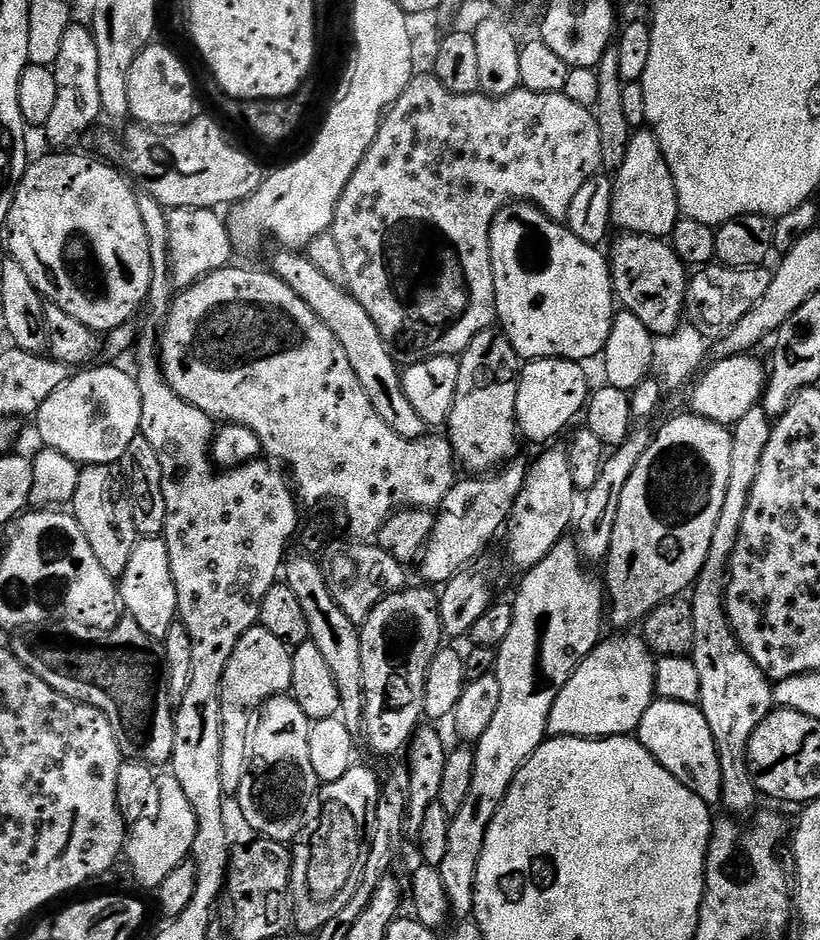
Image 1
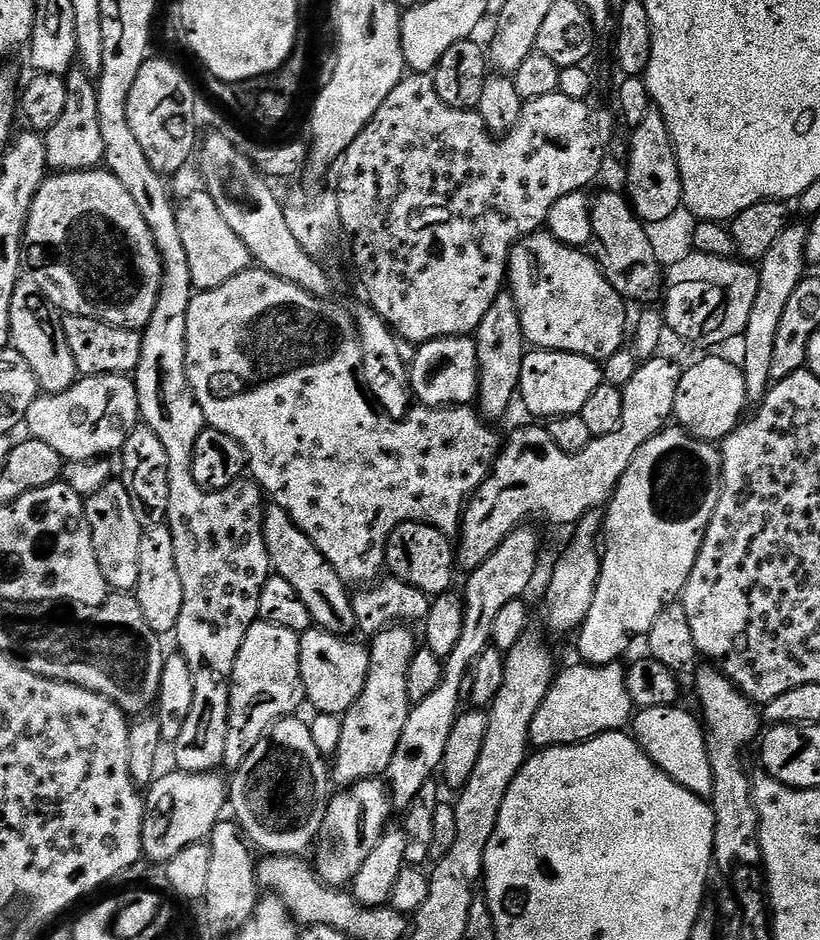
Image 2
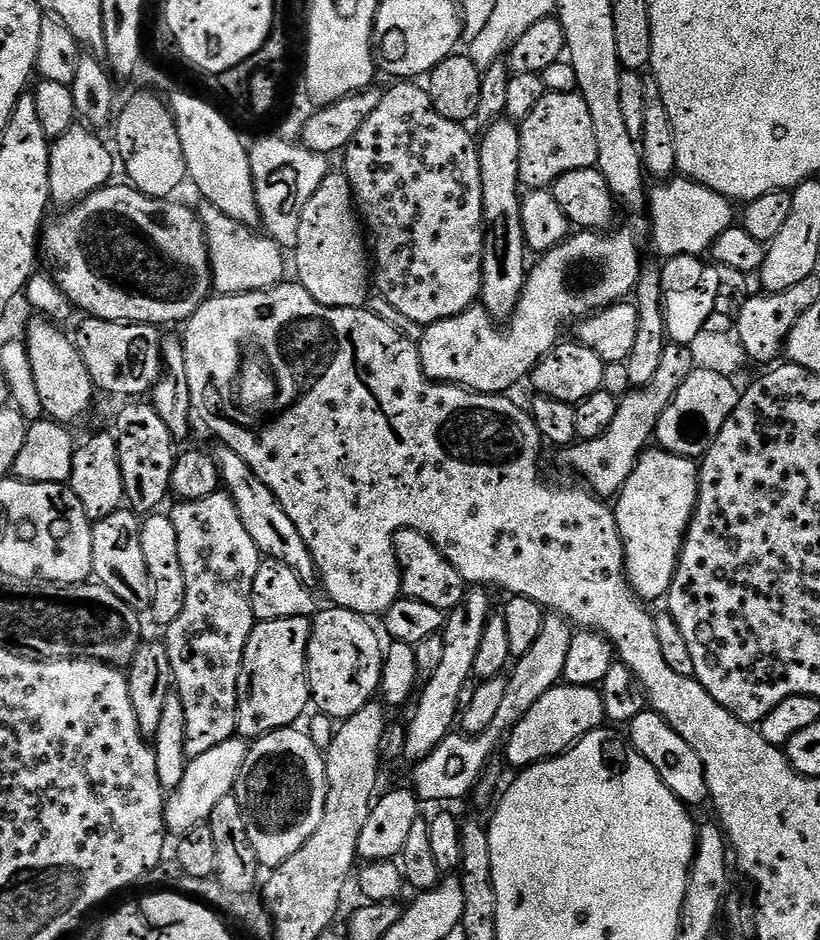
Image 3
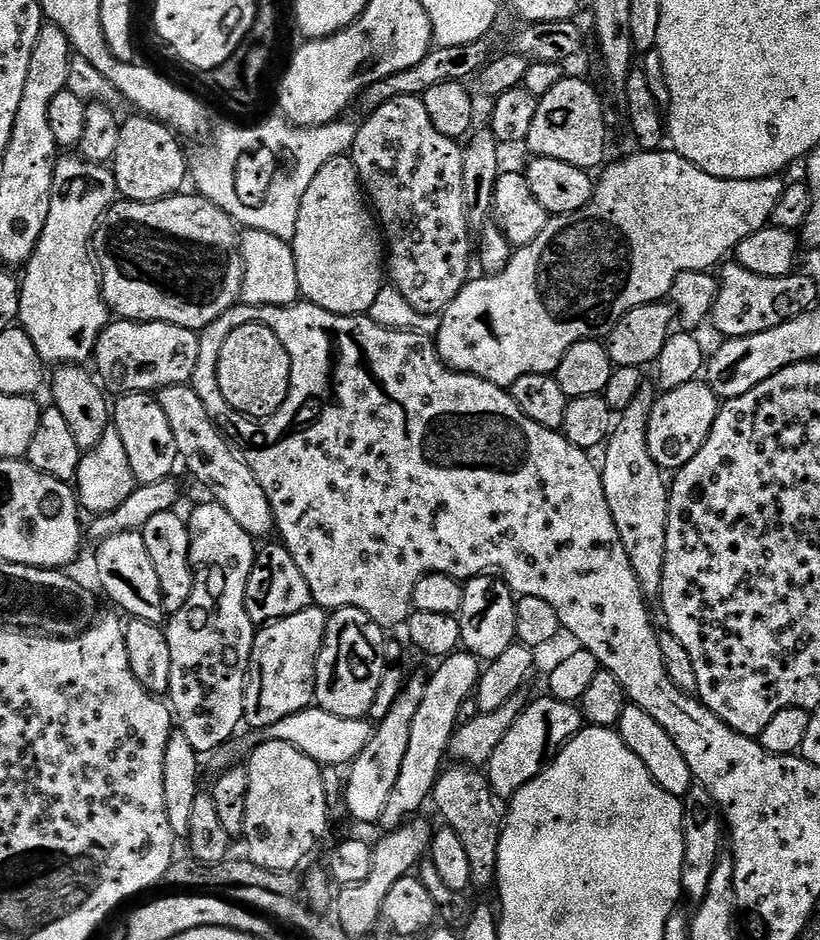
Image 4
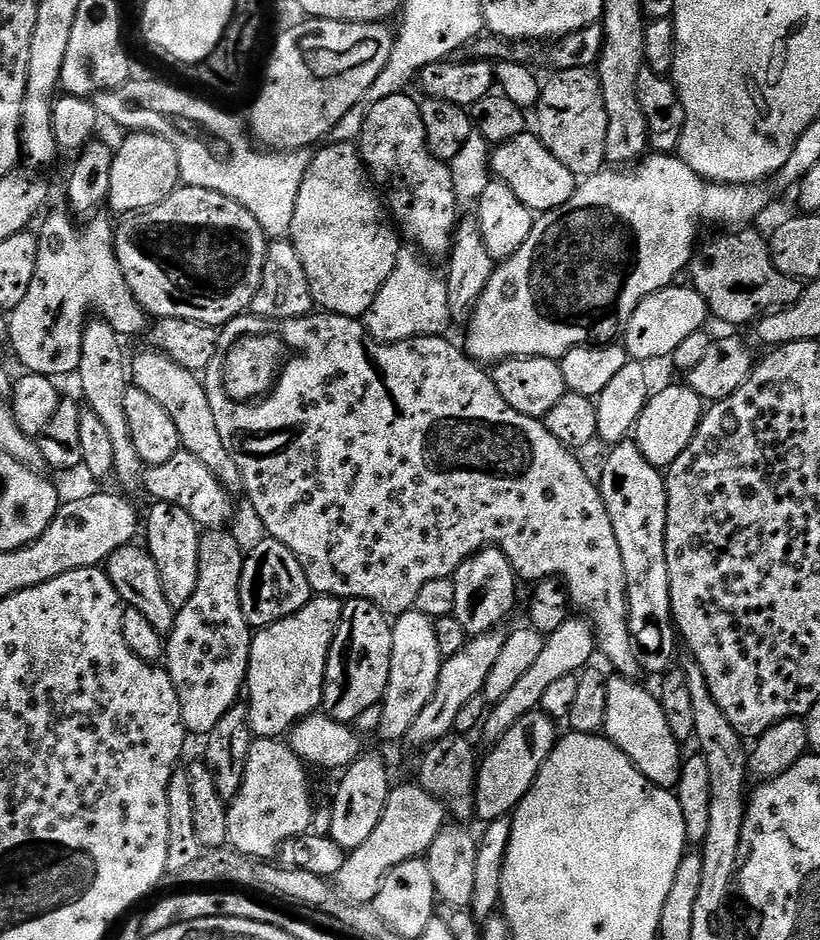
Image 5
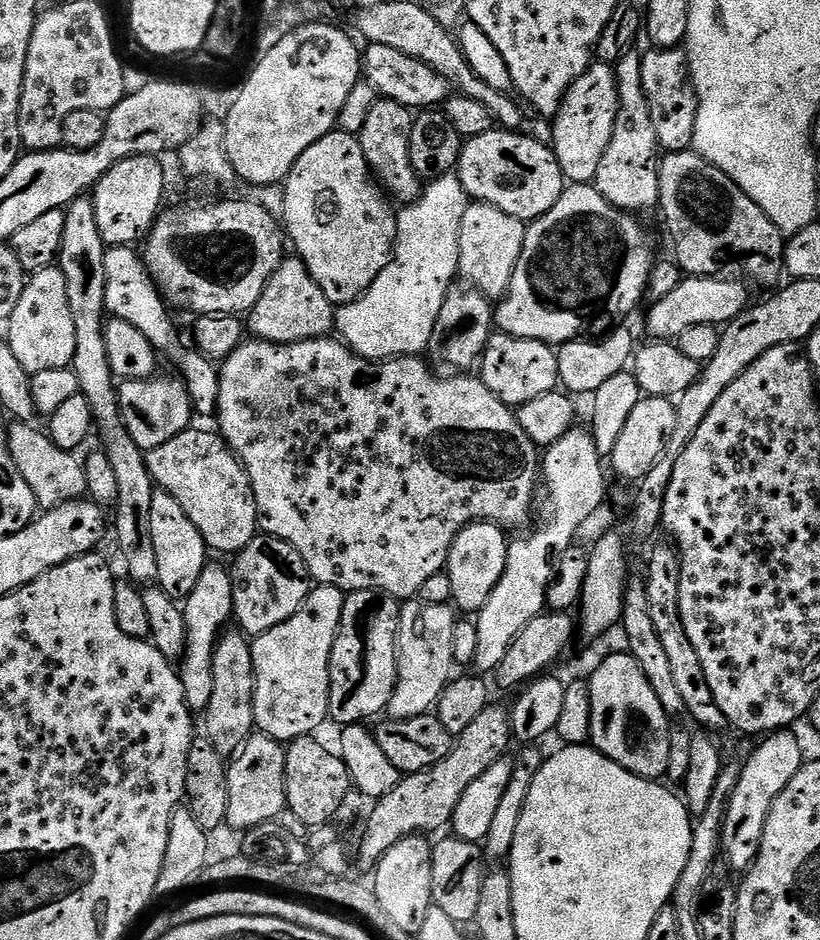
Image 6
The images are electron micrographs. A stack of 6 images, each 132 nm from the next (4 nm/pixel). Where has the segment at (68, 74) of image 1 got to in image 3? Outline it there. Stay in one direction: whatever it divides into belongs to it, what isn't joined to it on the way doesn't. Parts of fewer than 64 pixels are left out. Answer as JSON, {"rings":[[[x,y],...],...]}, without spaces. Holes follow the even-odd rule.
{"rings":[[[74,126],[70,130],[66,130],[66,134],[51,141],[50,190],[53,205],[61,204],[59,207],[67,210],[73,204],[105,187],[113,179],[112,171],[115,168],[117,171],[118,168],[113,149],[109,145],[108,149],[96,136],[99,135],[87,126]]]}

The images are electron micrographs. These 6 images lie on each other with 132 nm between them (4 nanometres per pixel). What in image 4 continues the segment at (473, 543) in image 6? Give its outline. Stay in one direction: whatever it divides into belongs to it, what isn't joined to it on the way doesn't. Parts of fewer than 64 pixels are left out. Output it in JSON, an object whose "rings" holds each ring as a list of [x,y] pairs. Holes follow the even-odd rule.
{"rings":[[[485,574],[467,581],[462,594],[462,610],[458,617],[463,651],[469,652],[481,662],[487,662],[510,650],[510,646],[517,643],[516,602],[517,597],[512,587],[495,575]]]}

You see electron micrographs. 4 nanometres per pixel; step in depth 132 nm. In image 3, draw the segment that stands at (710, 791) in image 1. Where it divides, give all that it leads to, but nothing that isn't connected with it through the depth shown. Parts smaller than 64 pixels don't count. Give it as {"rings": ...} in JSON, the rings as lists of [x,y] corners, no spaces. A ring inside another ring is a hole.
{"rings":[[[651,710],[639,712],[627,725],[626,736],[638,754],[642,754],[642,758],[646,758],[646,762],[658,770],[662,782],[670,786],[683,804],[695,806],[709,799],[702,758],[698,758],[694,746],[690,746],[690,742],[686,742],[686,738],[682,738],[682,734],[671,728],[658,713]]]}

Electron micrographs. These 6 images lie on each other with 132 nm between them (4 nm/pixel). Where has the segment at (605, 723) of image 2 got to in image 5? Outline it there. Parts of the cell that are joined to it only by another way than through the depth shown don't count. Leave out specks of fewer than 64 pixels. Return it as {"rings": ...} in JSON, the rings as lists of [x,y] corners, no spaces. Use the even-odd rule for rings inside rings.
{"rings":[[[543,710],[527,712],[514,726],[510,726],[500,739],[491,745],[488,757],[479,761],[476,770],[476,811],[475,819],[480,822],[511,817],[522,798],[530,790],[538,770],[546,762],[558,739],[557,721]]]}

